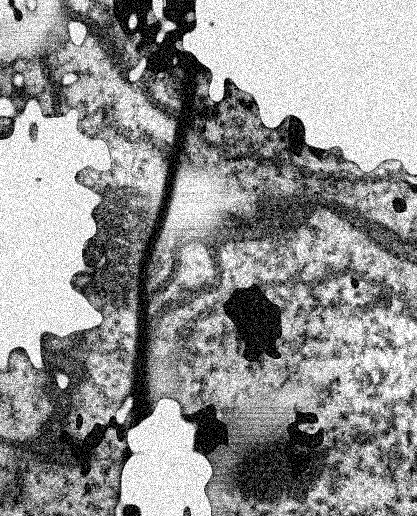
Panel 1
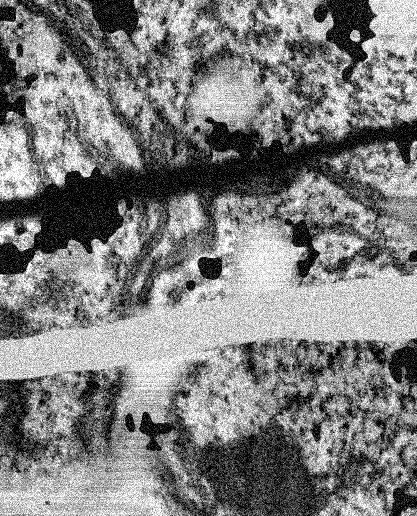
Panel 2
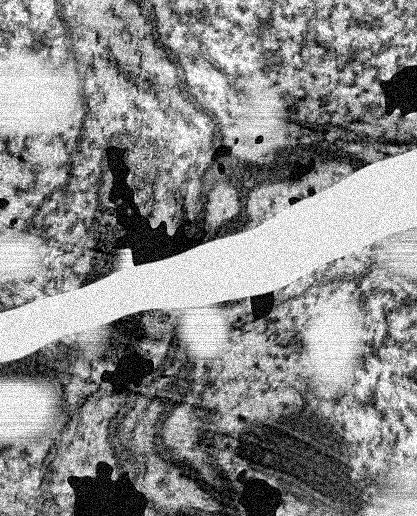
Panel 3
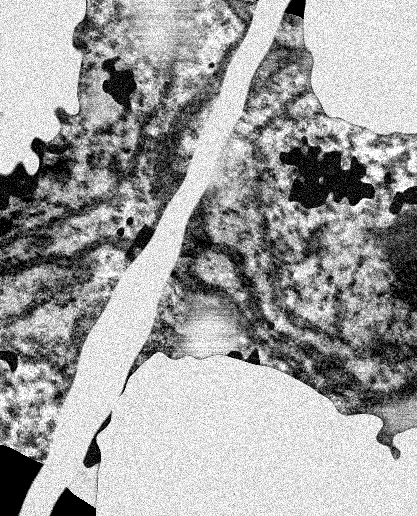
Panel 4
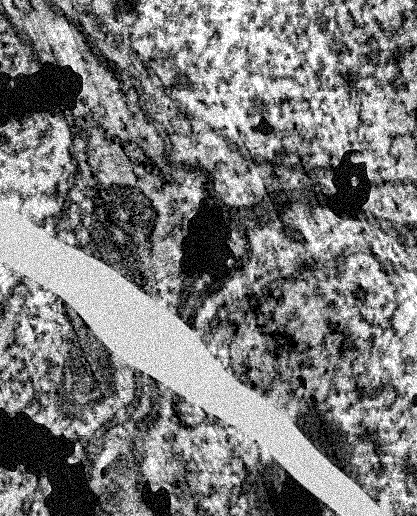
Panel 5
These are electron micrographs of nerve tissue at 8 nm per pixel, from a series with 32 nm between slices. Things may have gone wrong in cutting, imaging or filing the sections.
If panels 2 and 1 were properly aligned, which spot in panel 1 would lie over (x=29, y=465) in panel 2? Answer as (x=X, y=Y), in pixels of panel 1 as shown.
(x=65, y=466)

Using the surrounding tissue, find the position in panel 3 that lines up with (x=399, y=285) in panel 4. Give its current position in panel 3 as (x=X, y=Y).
(x=261, y=431)

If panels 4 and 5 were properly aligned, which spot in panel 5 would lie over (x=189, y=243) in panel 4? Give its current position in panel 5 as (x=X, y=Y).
(x=242, y=222)

